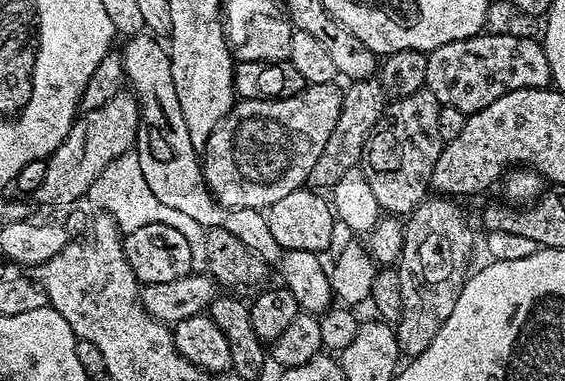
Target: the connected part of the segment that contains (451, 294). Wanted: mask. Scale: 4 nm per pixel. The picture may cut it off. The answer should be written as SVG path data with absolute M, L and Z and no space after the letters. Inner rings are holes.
M430 195L425 201L421 201L404 221L402 255L396 262L400 277L400 319L396 322L396 332L399 354L410 359L428 351L428 343L432 343L432 339L440 335L440 327L448 323L448 315L452 315L452 307L456 307L456 299L471 268L470 252L474 249L474 233L466 222L465 211L458 205L461 204L457 200L445 195Z

